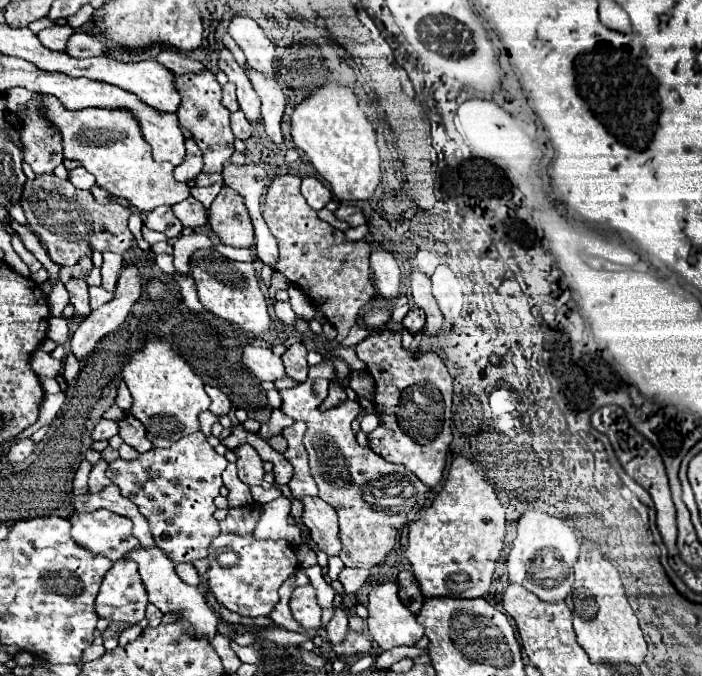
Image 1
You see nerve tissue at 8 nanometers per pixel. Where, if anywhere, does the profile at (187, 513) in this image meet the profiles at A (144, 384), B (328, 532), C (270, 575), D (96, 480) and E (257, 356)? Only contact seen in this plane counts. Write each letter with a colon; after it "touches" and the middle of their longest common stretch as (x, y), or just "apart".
A: touches (175, 441)
B: apart
C: touches (213, 539)
D: touches (106, 475)
E: apart

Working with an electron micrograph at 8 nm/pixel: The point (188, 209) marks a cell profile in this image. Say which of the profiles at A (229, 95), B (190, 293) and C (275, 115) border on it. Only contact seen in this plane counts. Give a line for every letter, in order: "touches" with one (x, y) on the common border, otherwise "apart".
A: apart
B: apart
C: apart

